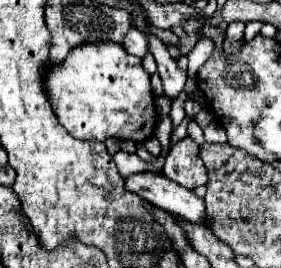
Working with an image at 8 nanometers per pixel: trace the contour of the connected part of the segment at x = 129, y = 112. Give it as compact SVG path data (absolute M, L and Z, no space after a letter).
M85 42L81 46L75 46L67 54L65 62L49 64L45 68L43 86L47 90L49 102L53 104L53 112L57 112L57 120L73 138L103 142L107 138L117 136L119 140L145 142L147 138L153 136L153 130L157 124L157 110L155 110L155 102L153 102L153 92L151 92L151 78L143 70L141 58L127 54L123 44Z

